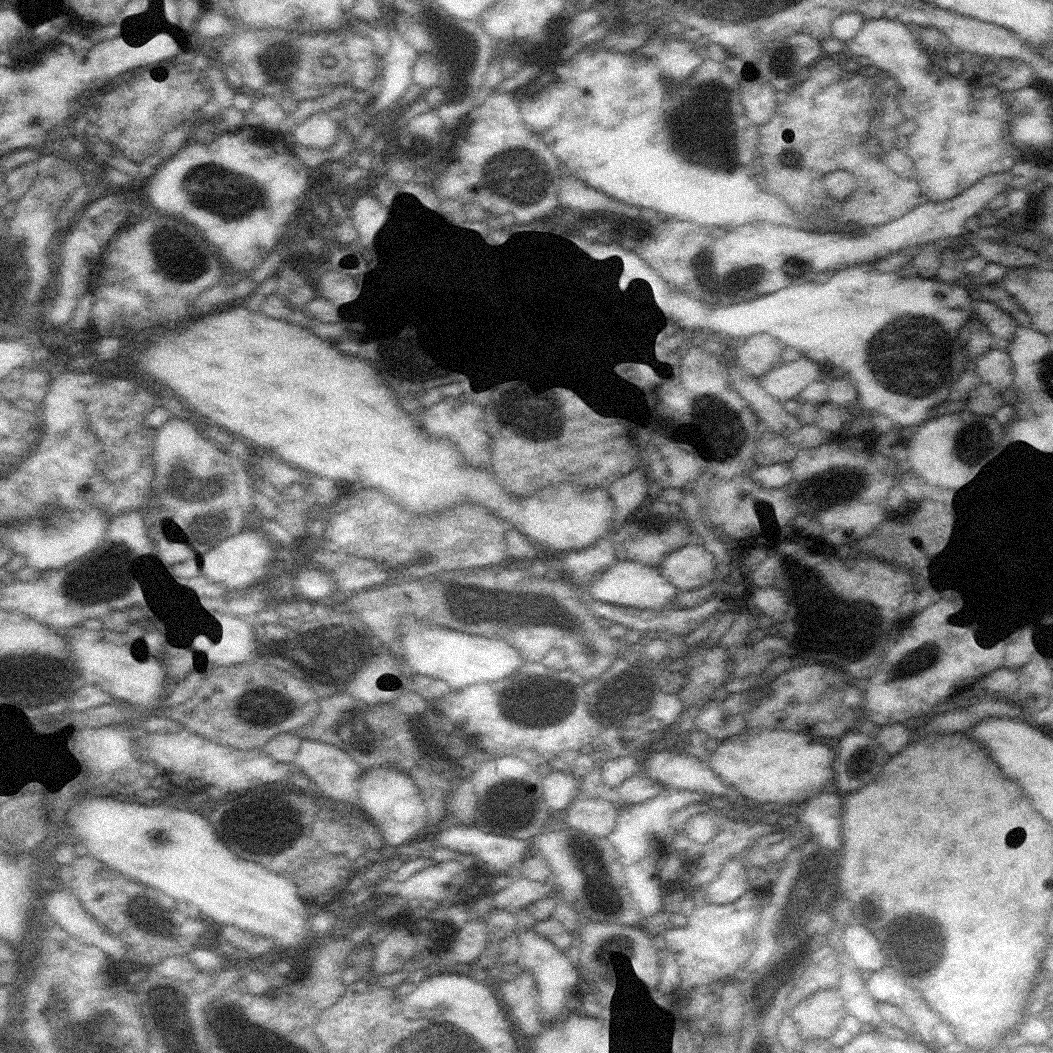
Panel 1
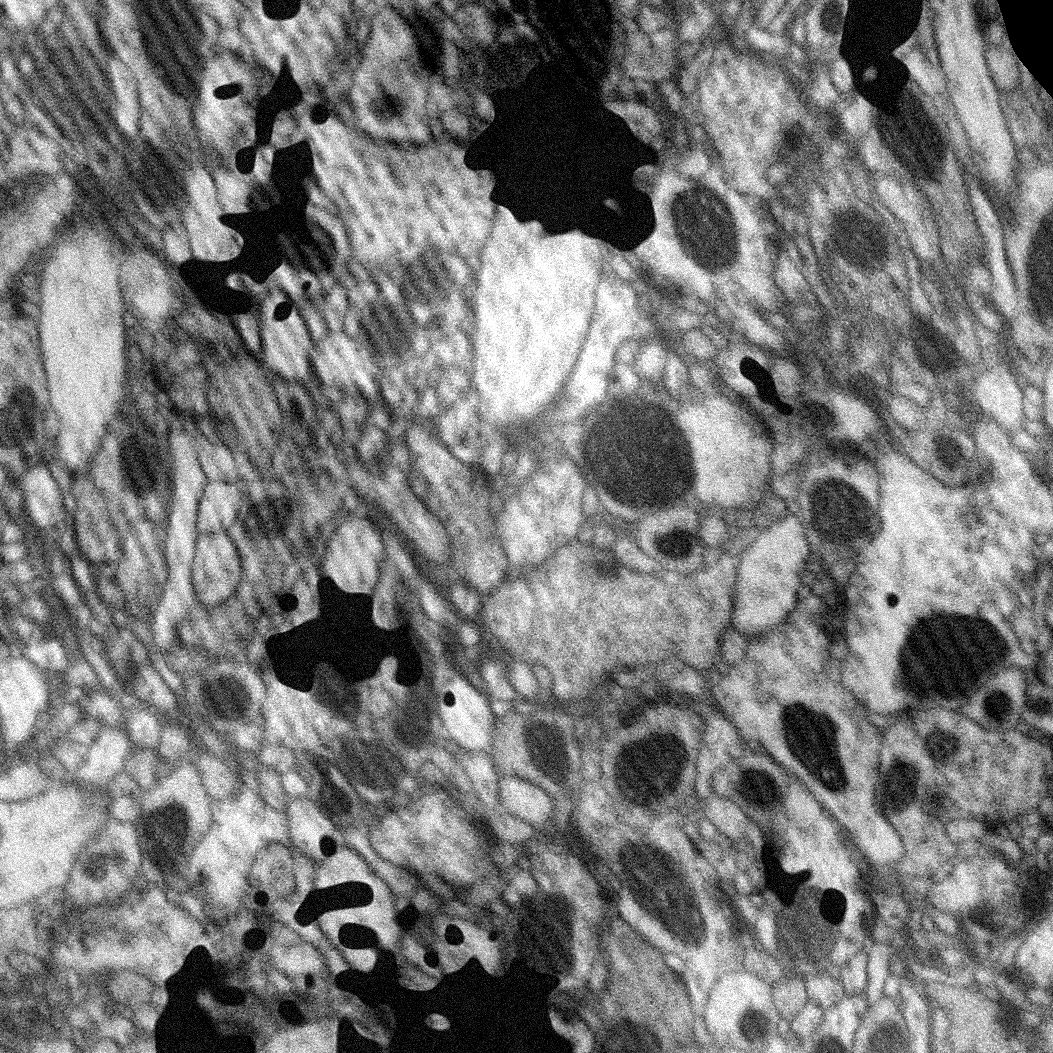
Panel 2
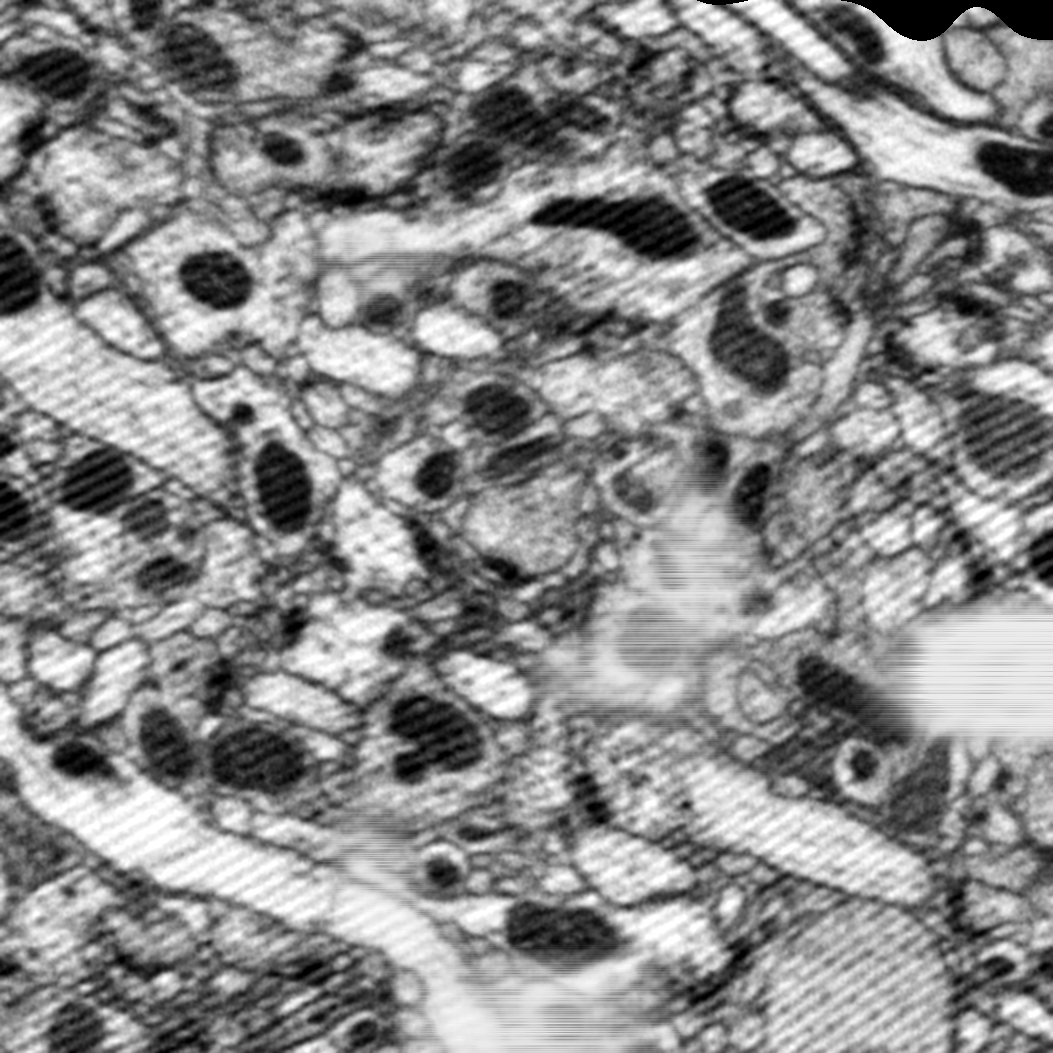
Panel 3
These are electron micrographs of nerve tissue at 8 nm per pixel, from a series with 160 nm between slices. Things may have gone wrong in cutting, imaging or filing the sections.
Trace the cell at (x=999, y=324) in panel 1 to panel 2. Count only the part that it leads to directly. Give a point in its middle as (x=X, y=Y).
(x=853, y=977)

